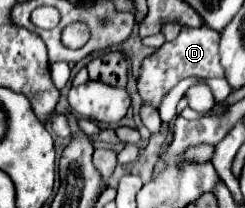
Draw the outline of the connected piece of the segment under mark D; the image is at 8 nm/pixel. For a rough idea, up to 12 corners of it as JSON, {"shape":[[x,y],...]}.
{"shape":[[182,28],[140,66],[142,100],[188,76],[224,76],[216,30]]}

